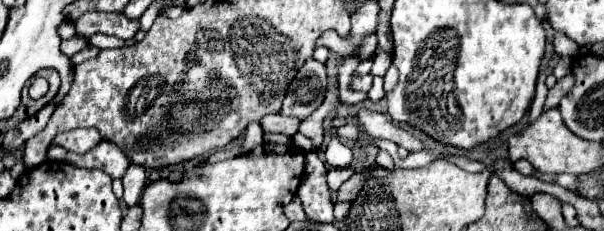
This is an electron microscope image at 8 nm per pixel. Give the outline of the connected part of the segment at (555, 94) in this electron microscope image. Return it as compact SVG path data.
M571 74L565 76L565 78L561 78L561 80L557 80L557 84L555 84L555 86L549 90L549 94L547 94L547 100L545 100L543 110L549 110L549 108L559 106L559 100L561 100L571 88L573 88L573 76L571 76Z

